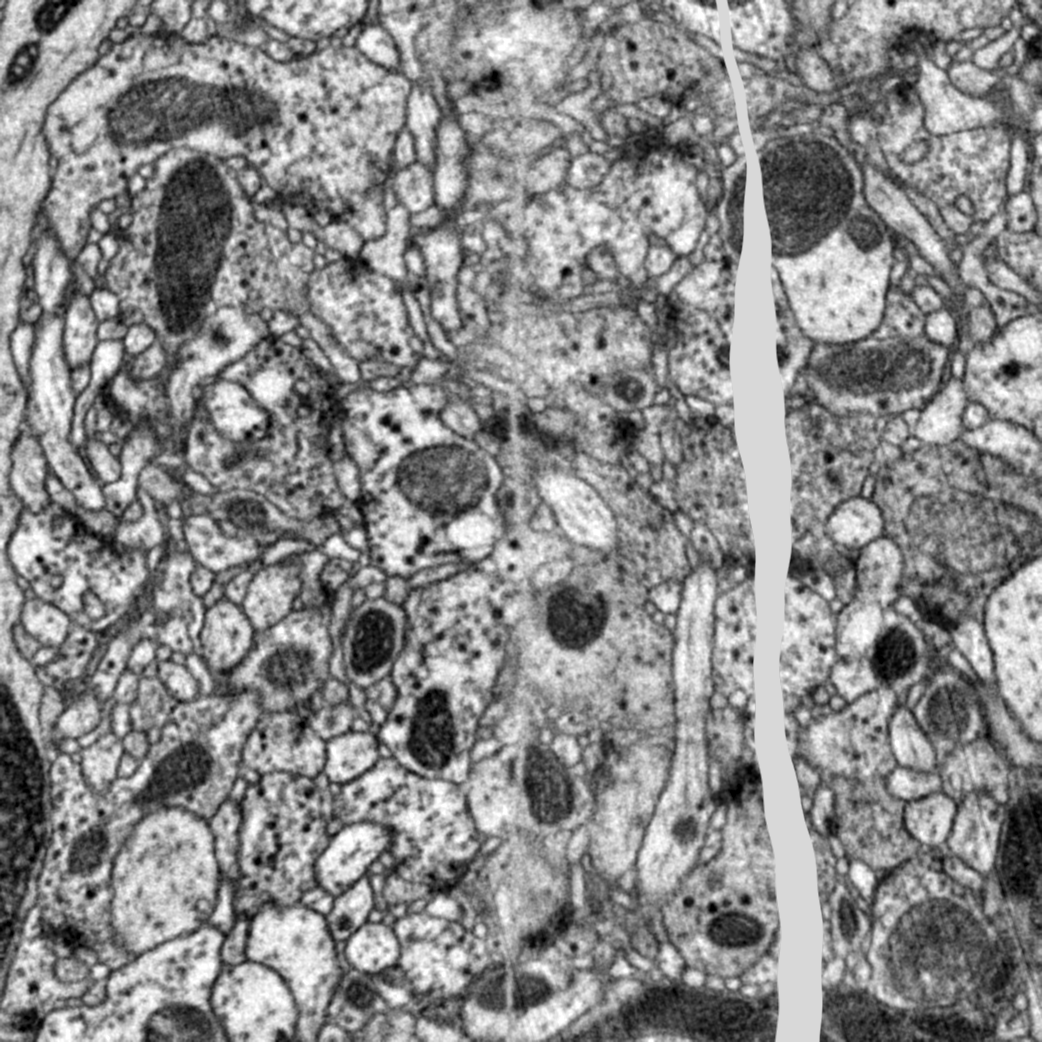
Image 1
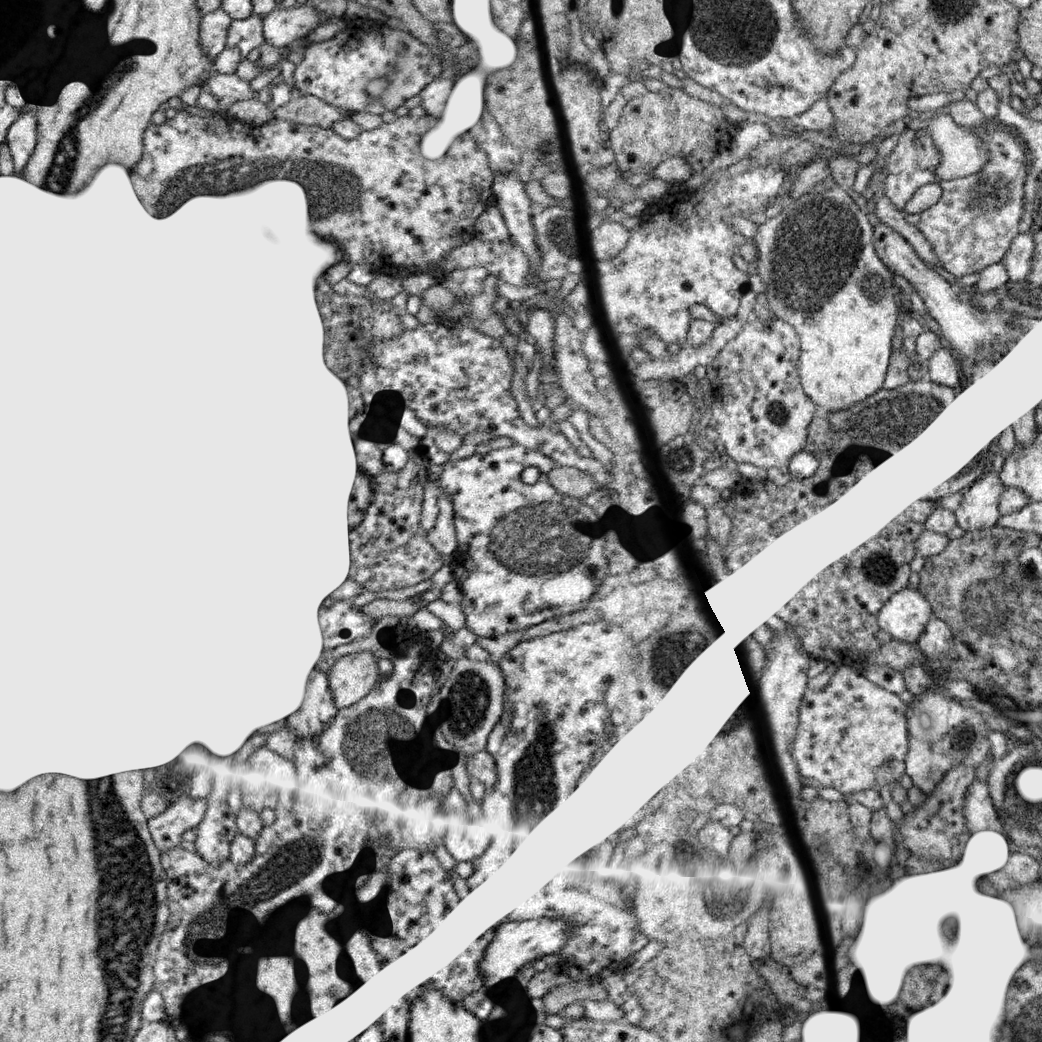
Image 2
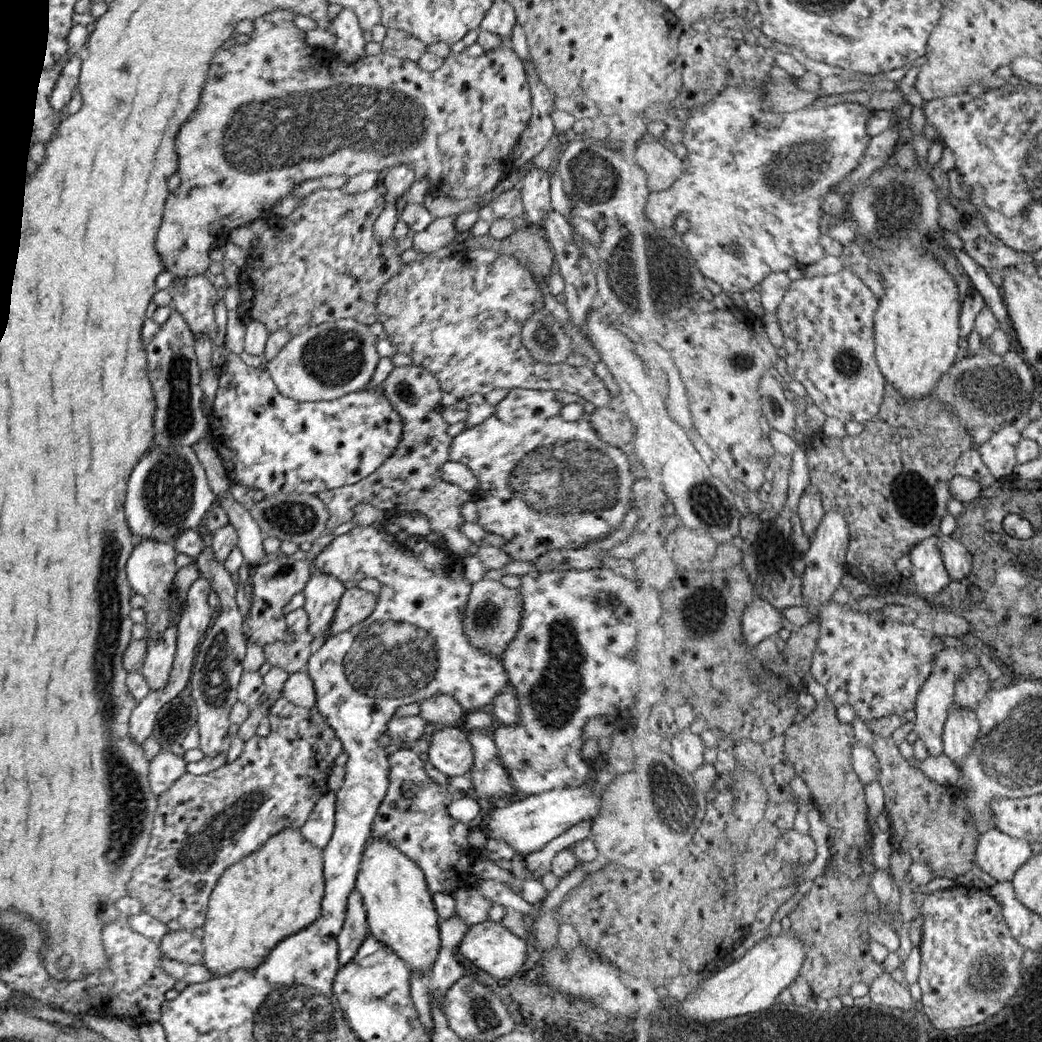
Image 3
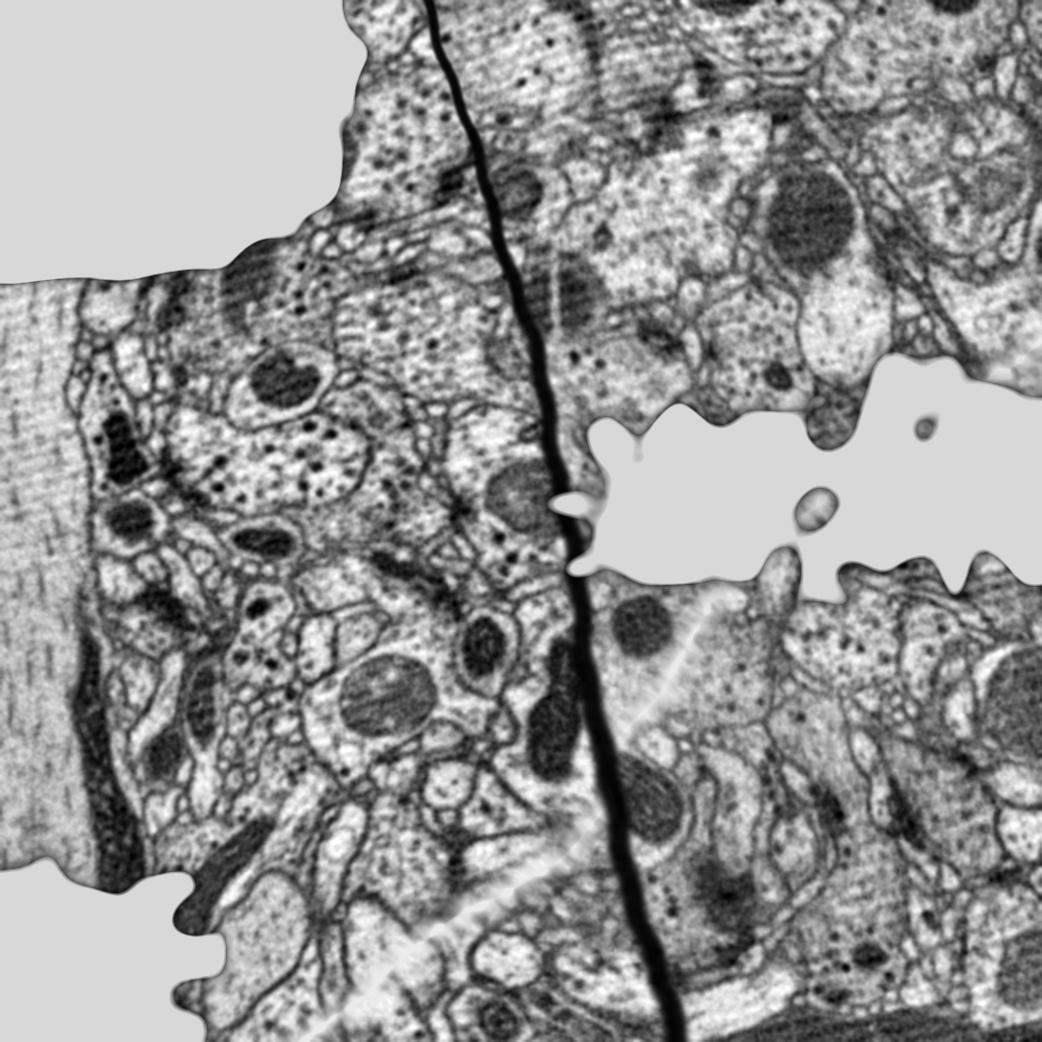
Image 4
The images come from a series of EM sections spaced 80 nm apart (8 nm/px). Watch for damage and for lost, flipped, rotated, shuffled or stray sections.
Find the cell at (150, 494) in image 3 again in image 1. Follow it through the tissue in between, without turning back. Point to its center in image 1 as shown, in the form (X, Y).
(105, 361)

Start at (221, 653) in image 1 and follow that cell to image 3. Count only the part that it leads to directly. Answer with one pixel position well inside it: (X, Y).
(323, 594)

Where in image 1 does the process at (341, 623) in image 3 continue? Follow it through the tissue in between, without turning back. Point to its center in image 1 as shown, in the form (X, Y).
(268, 598)

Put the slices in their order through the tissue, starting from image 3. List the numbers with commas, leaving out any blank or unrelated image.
3, 4, 2, 1

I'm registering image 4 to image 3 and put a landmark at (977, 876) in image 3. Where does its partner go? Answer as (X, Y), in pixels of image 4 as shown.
(1006, 863)

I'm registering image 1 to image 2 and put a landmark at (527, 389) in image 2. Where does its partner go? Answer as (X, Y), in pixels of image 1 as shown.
(423, 326)

